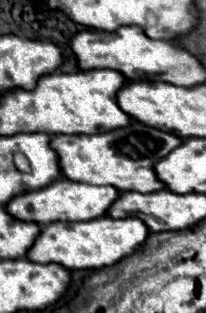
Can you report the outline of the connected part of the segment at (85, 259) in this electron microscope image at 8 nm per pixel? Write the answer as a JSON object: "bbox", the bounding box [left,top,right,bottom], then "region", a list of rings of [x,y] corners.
{"bbox":[28,216,150,270],"region":[[[102,216],[86,222],[52,222],[42,228],[34,246],[28,250],[28,258],[38,264],[56,262],[68,270],[104,268],[134,254],[146,242],[148,234],[150,230],[140,222],[140,218],[114,220],[110,216]]]}

